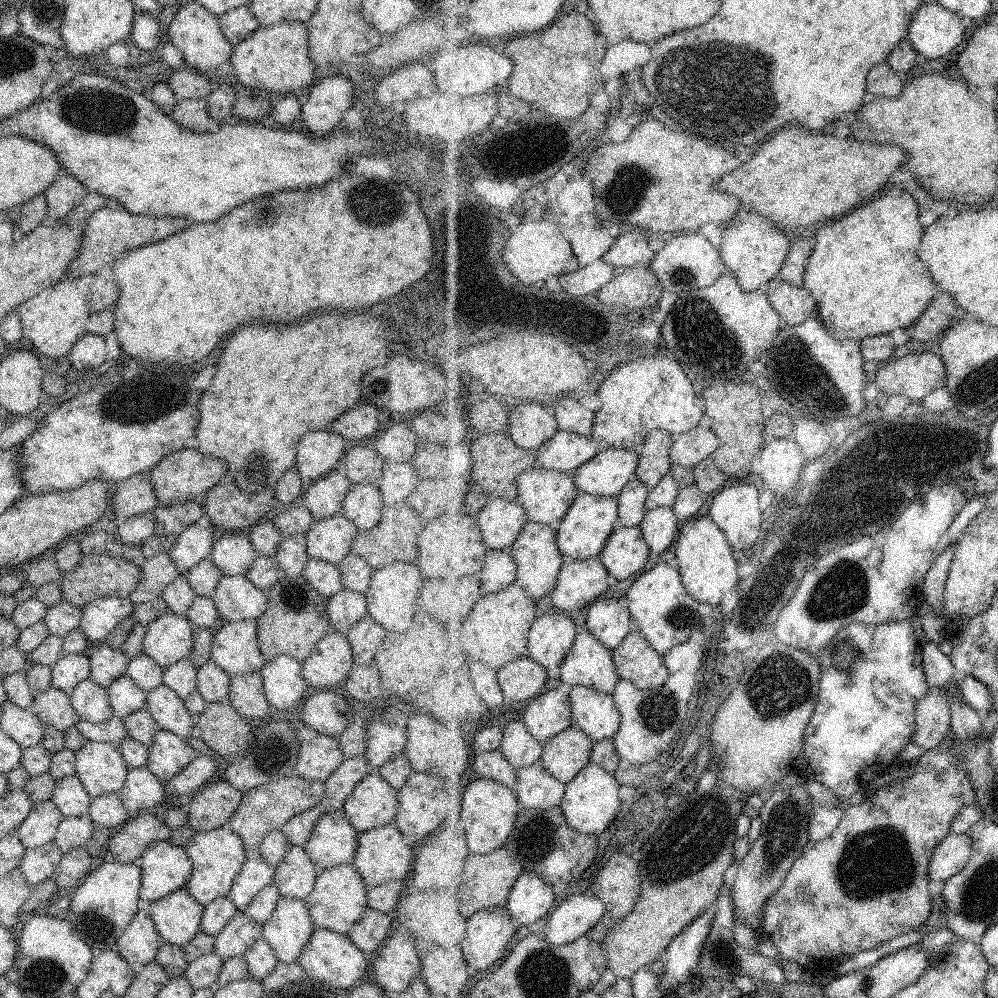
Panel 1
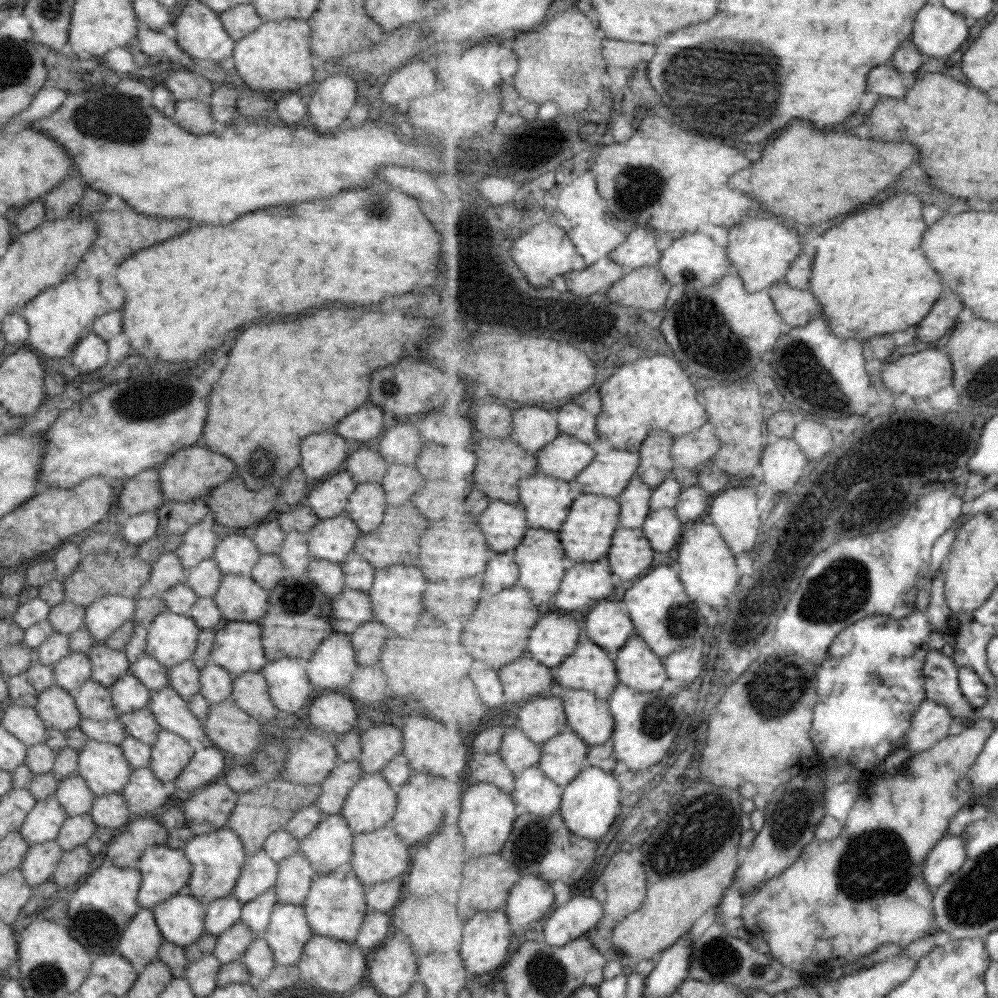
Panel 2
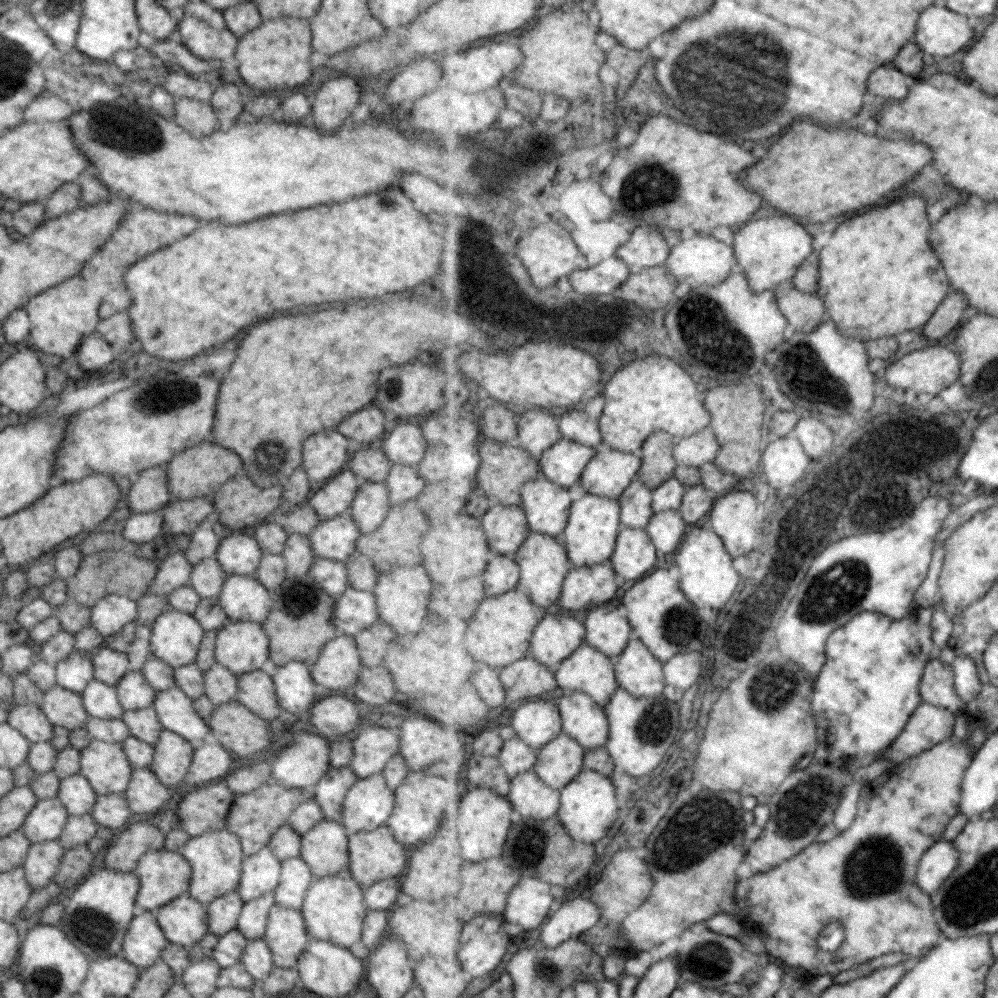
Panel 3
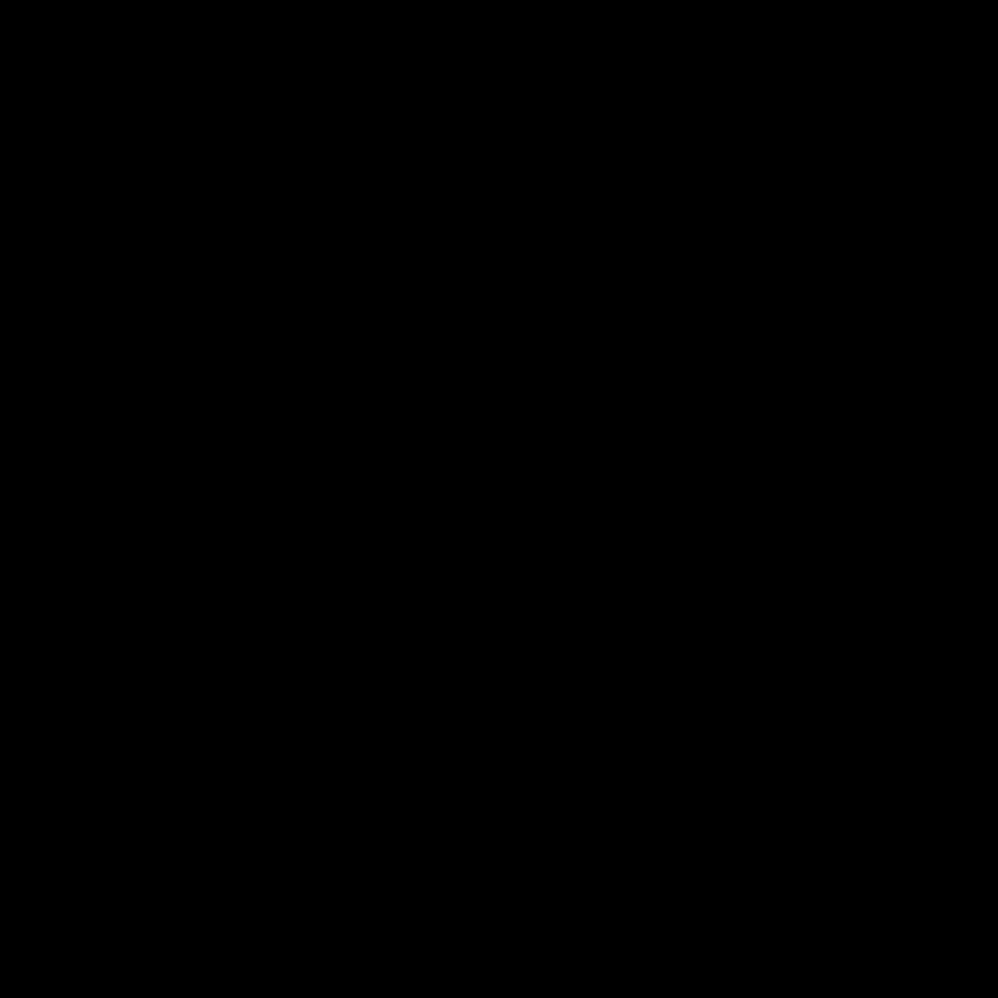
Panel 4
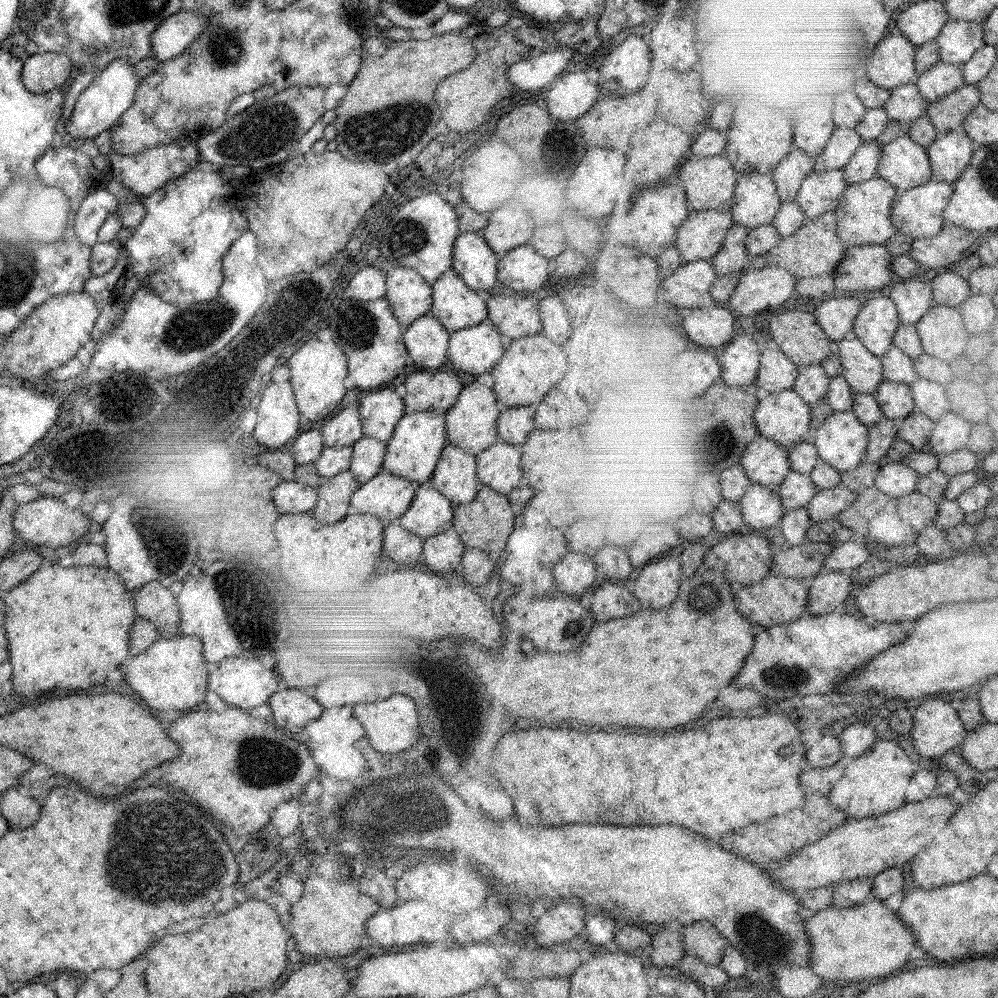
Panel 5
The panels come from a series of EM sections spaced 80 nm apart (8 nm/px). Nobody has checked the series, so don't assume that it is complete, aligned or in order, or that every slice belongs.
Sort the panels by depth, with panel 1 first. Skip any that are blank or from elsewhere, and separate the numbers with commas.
1, 2, 3, 5

